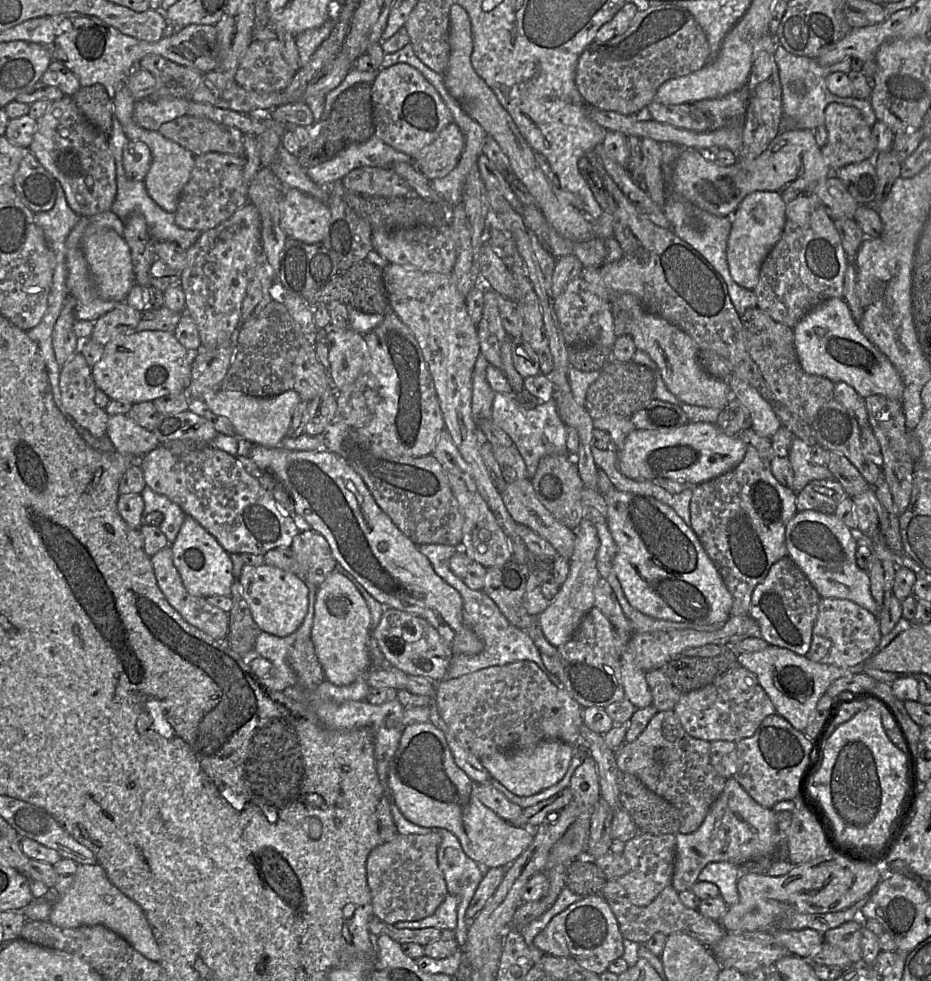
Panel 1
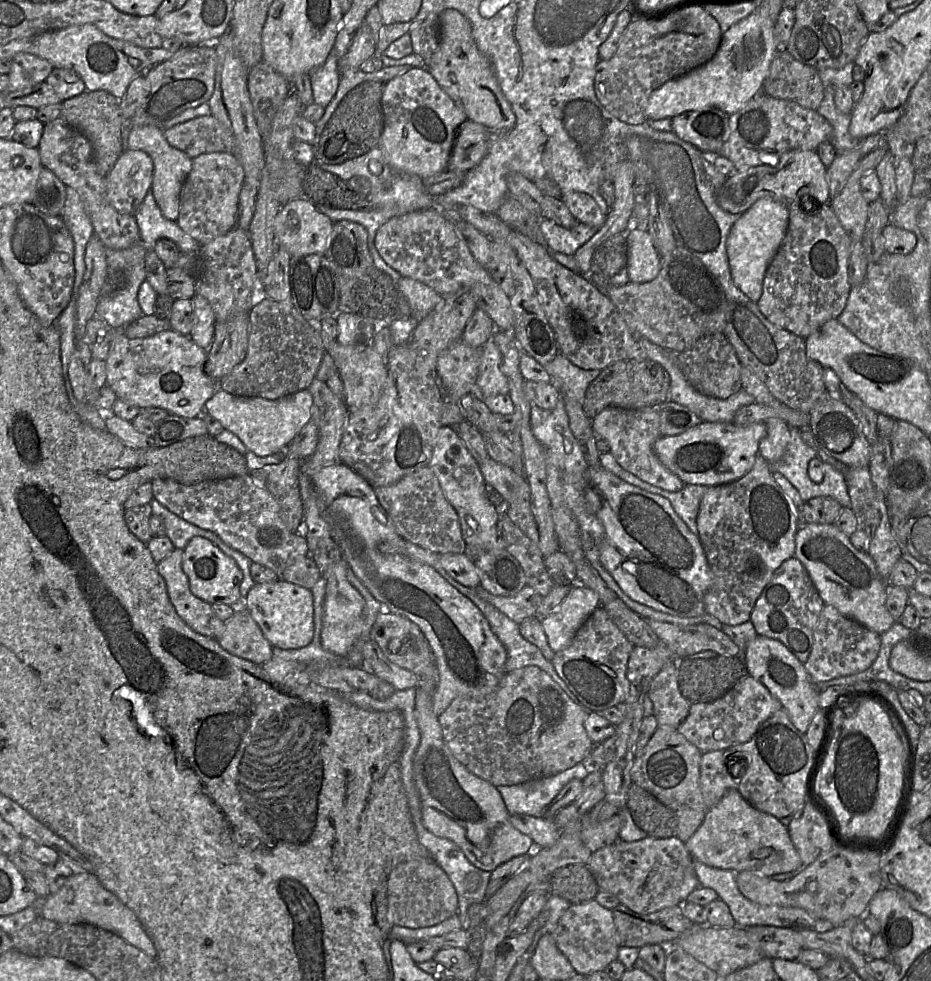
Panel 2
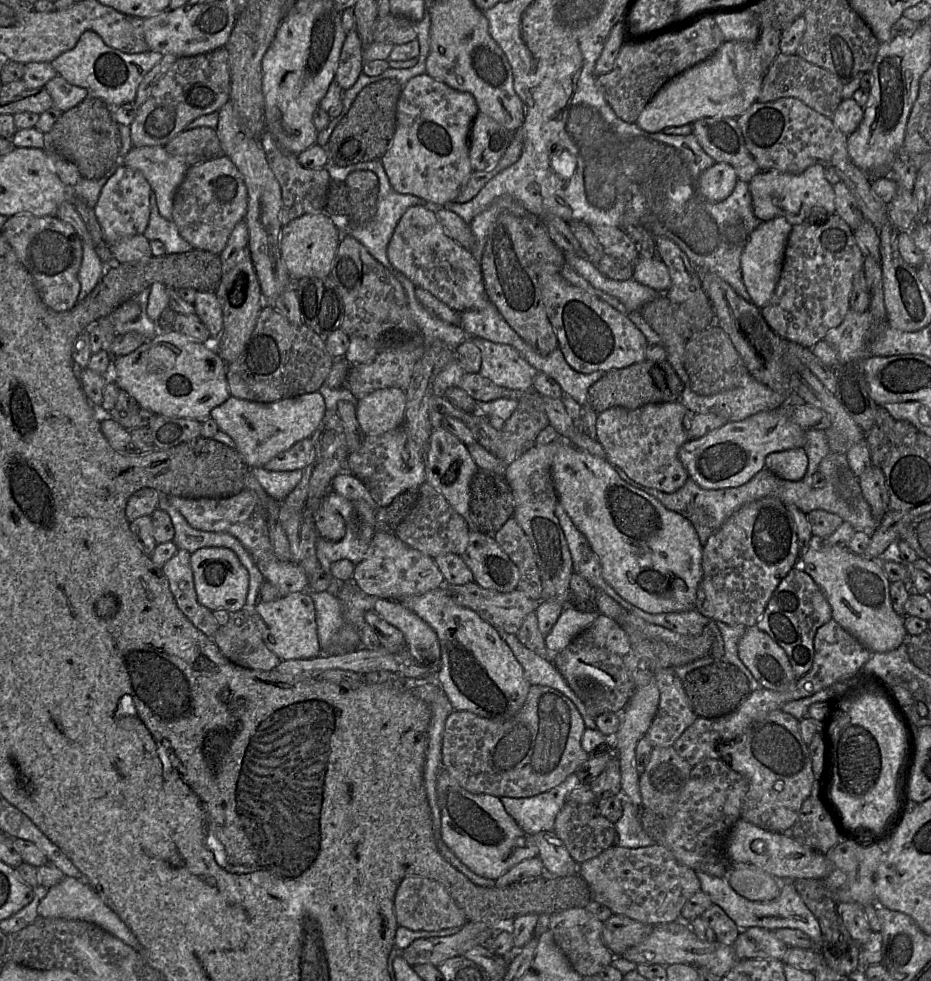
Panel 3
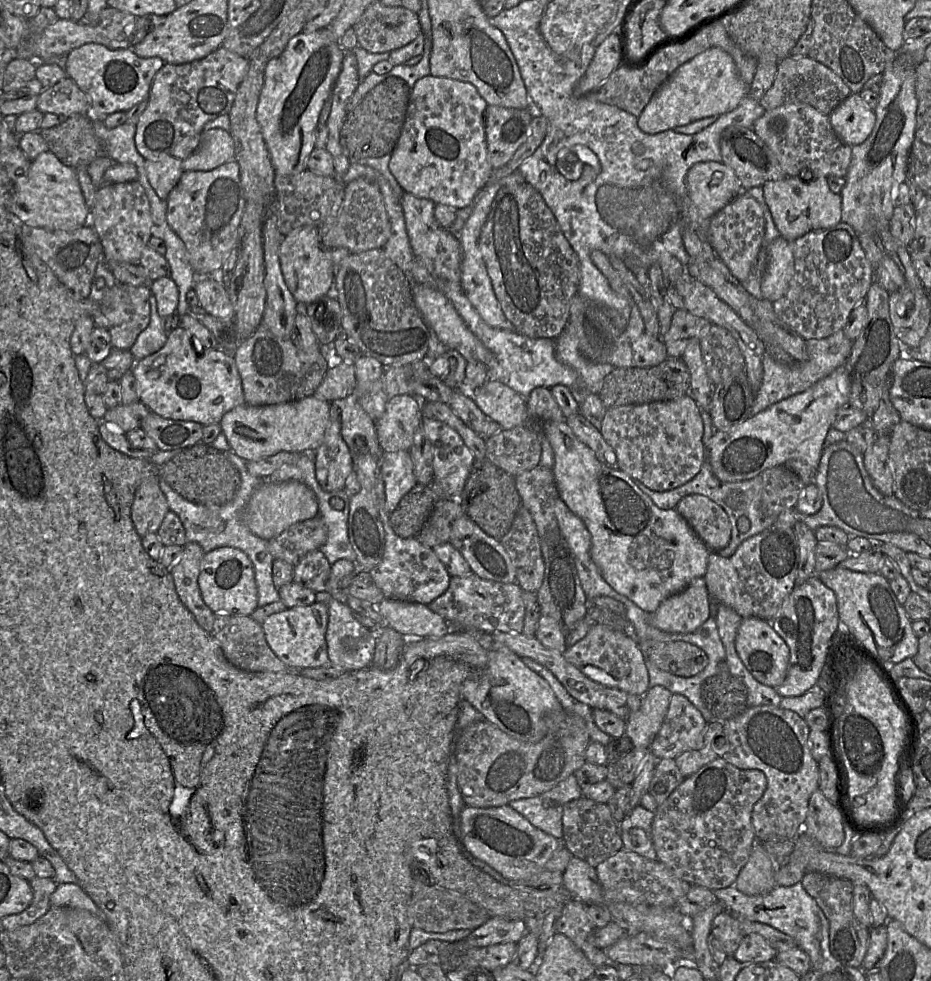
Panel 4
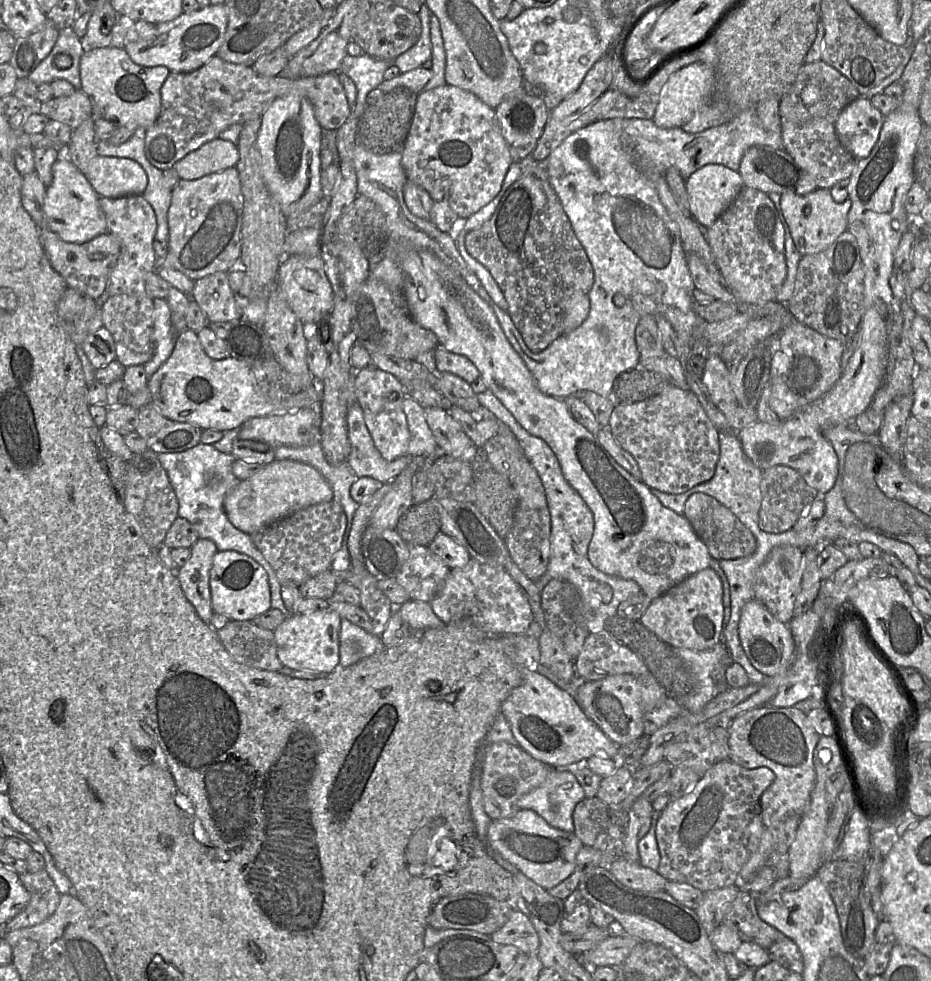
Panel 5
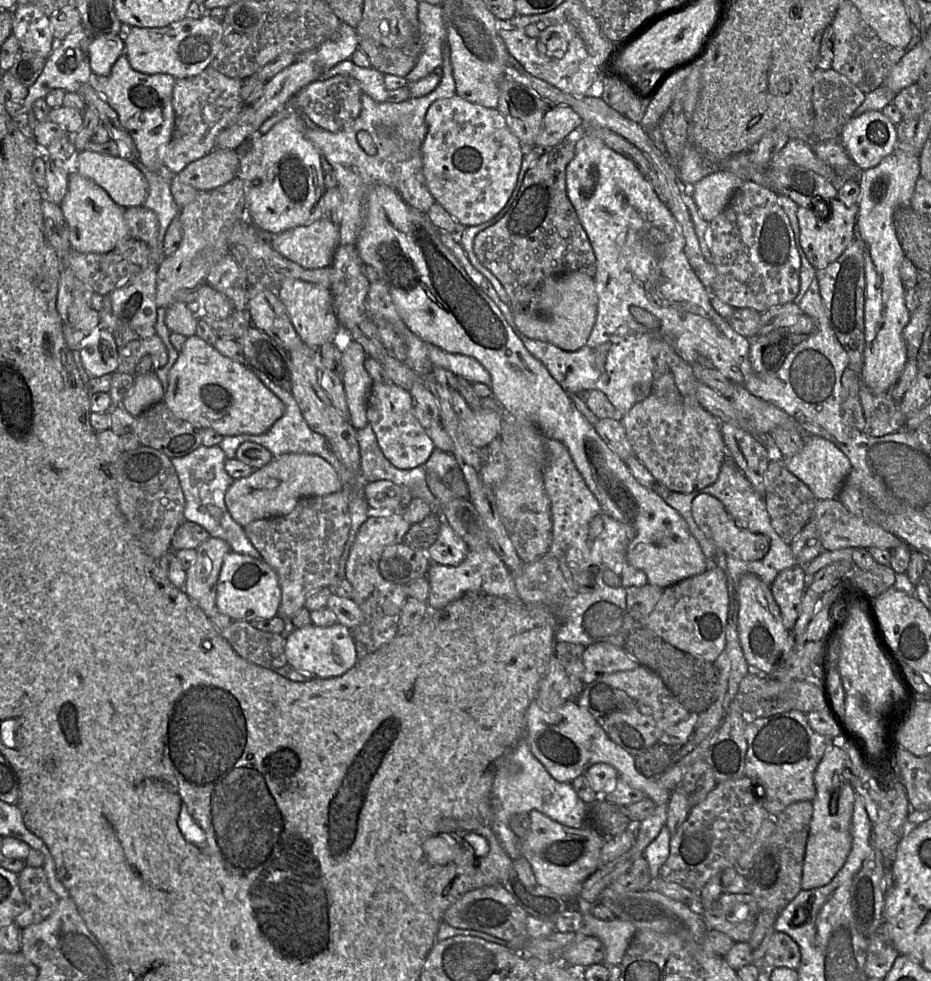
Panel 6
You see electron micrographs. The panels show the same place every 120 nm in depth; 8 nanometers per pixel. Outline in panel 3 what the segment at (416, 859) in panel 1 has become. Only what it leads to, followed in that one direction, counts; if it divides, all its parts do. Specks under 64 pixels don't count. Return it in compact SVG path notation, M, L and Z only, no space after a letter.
M407 876L401 881L394 898L394 911L398 926L411 930L438 931L463 926L468 922L465 913L444 885L422 876Z

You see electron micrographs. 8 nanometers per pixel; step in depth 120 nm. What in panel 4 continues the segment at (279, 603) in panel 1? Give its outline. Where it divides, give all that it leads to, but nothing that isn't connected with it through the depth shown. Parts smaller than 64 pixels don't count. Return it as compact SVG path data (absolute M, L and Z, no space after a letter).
M316 602L310 606L287 608L280 613L269 616L262 629L266 641L274 654L287 666L287 670L329 667L326 630L328 625L328 607Z

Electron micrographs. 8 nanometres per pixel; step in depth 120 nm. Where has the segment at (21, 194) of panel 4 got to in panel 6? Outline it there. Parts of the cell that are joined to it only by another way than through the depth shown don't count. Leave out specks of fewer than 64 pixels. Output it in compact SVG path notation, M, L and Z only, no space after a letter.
M77 171L68 175L68 189L59 205L69 227L71 248L83 253L107 253L130 236L129 227L124 218L124 209L116 204L109 194L90 179Z

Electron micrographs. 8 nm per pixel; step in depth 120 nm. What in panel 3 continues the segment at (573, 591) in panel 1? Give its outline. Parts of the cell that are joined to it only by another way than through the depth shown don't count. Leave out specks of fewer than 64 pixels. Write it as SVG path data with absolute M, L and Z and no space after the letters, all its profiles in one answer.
M565 606L549 634L544 637L547 650L556 653L564 649L595 620L597 614L580 612L573 607Z

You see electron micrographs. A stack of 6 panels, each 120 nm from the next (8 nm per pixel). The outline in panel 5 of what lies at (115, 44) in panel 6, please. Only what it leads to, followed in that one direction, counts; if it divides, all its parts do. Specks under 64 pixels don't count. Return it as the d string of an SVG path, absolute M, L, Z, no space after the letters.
M111 1L105 2L91 13L87 33L81 38L85 51L110 47L111 30L117 17L118 14L114 10Z

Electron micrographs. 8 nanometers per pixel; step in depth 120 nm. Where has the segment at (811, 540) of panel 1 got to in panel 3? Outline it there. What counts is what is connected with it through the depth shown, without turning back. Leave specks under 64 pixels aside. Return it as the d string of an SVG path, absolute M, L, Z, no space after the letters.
M821 542L814 543L801 555L800 565L814 582L820 587L832 610L832 619L851 633L871 652L889 652L898 648L907 639L907 631L903 625L903 616L898 615L892 607L889 584L879 561L857 555L847 548L838 546L823 546Z

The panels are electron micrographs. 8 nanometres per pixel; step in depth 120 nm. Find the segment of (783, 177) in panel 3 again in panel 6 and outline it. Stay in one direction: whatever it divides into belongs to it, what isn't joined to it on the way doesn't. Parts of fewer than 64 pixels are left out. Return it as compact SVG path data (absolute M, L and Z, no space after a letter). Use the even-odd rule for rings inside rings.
M837 198L829 200L827 204L824 202L812 202L812 208L798 206L797 209L800 244L809 262L816 270L823 269L835 261L856 239L855 222L859 211L858 205L845 206ZM818 208L821 215L826 216L826 218L821 218L816 214L815 209L818 211Z

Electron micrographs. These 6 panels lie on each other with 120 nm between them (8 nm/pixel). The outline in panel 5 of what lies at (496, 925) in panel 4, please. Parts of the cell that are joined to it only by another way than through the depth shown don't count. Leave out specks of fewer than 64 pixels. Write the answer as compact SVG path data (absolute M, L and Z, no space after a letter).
M518 909L499 930L490 935L490 939L499 944L516 946L527 955L537 954L540 944L534 925Z

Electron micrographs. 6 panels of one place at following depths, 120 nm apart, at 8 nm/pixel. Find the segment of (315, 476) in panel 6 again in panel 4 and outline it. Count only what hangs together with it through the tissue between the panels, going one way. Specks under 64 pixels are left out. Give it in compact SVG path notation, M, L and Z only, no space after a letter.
M297 481L274 483L263 482L252 494L244 512L247 527L257 537L272 540L290 526L315 517L318 514L318 501L314 492Z

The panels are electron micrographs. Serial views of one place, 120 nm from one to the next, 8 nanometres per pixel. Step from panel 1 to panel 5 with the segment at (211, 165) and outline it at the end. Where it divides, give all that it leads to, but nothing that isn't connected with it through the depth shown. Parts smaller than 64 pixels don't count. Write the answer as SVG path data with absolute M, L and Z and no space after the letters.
M236 166L196 180L179 180L172 189L167 213L169 230L168 252L160 265L178 270L192 281L219 271L229 271L240 256L243 201Z

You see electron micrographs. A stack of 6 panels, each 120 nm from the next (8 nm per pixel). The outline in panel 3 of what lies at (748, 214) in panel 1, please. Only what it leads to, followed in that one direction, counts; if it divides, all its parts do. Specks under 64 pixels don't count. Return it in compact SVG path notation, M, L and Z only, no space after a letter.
M776 217L759 226L749 235L741 254L741 274L750 301L762 308L773 296L780 278L785 247L792 225L783 217Z

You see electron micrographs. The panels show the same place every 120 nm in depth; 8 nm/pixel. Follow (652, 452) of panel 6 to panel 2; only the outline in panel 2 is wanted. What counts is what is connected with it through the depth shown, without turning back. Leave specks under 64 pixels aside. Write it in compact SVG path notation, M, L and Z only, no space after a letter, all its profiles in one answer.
M659 406L640 409L608 407L592 420L593 431L608 441L611 454L625 470L639 479L663 490L676 492L682 489L682 480L662 465L654 452L656 440L662 436L660 431Z

